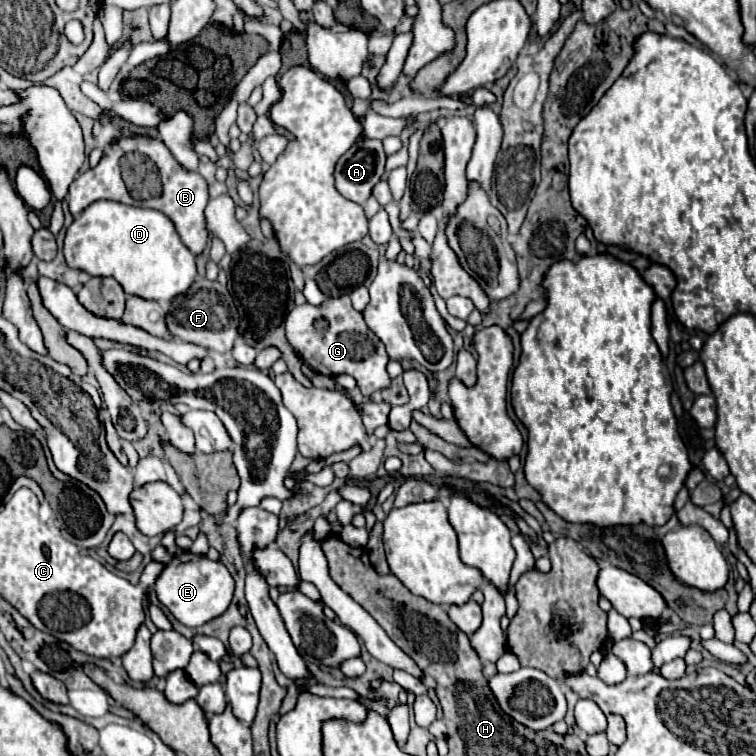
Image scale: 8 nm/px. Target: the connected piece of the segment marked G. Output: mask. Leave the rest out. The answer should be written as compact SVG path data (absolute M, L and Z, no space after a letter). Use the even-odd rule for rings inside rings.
M348 293L339 297L328 297L322 305L314 307L310 303L298 305L286 315L286 337L288 343L300 353L302 361L308 363L316 373L334 377L340 373L348 373L356 379L364 397L370 397L376 391L382 391L390 385L386 373L386 355L384 351L376 351L374 347L382 347L374 333L362 323L362 313L354 311ZM316 321L326 321L324 329L316 329Z

